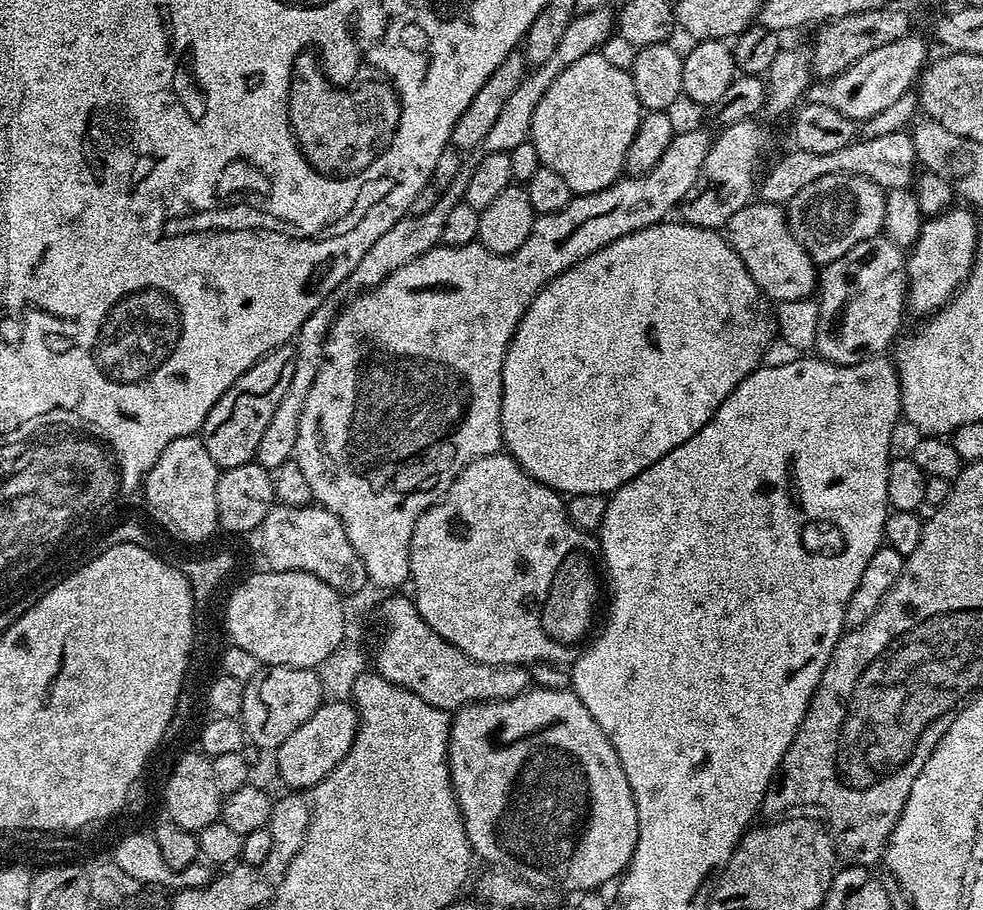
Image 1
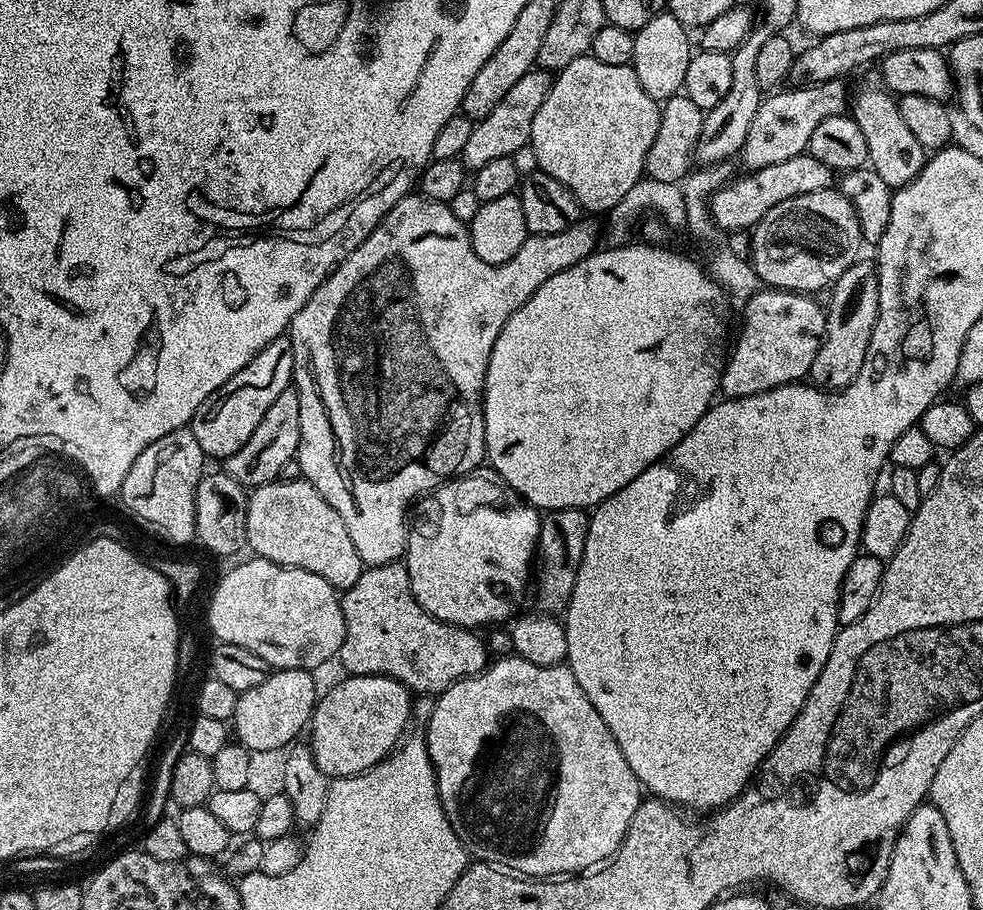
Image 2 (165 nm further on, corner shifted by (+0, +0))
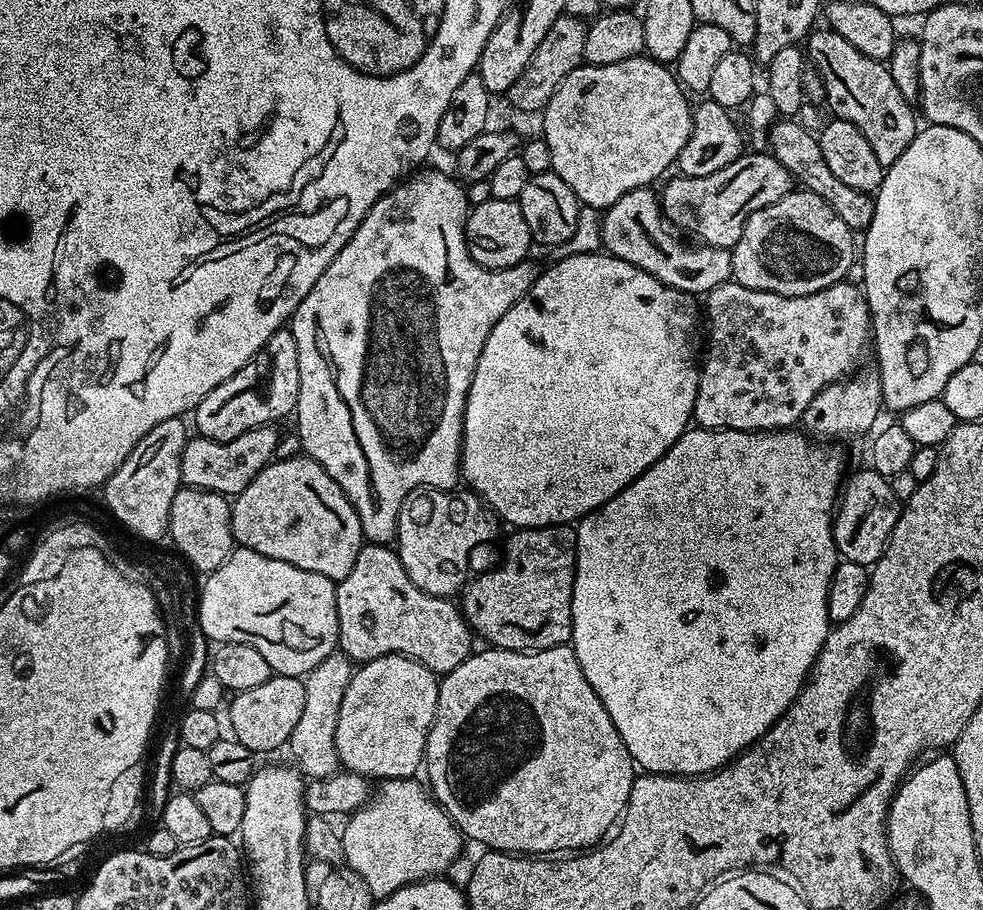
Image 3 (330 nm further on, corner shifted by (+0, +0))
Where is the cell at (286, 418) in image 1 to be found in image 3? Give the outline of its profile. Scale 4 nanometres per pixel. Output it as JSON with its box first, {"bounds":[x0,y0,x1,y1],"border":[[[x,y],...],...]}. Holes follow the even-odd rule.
{"bounds":[181,426,281,498],"border":[[[272,426],[255,428],[229,440],[211,440],[199,434],[193,435],[182,450],[181,485],[235,498],[242,490],[246,490],[246,486],[250,486],[250,482],[264,467],[272,463],[275,447],[281,437],[281,433],[276,430]]]}

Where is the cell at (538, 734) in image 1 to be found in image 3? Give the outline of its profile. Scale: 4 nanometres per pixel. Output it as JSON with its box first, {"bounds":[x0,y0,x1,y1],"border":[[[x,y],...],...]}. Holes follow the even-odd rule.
{"bounds":[423,644,638,858],"border":[[[559,644],[541,652],[511,652],[505,648],[491,646],[485,649],[485,652],[473,651],[472,655],[466,658],[466,662],[462,662],[462,666],[443,673],[440,680],[438,706],[434,722],[430,726],[423,762],[426,772],[428,768],[426,784],[436,803],[456,823],[461,837],[468,839],[469,836],[470,839],[485,844],[483,847],[493,852],[511,852],[533,858],[544,858],[549,854],[576,854],[599,845],[623,817],[632,784],[638,775],[638,768],[626,750],[618,730],[614,730],[614,722],[610,722],[606,706],[602,706],[598,694],[594,694],[594,686],[586,682],[586,674],[582,674],[582,666],[574,650],[568,644]]]}

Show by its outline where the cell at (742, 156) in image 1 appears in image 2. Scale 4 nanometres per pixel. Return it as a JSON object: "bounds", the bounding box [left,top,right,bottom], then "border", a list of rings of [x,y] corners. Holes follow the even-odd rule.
{"bounds":[738,79,850,168],"border":[[[843,79],[827,80],[825,84],[792,86],[789,92],[777,90],[765,95],[758,106],[758,114],[754,114],[754,122],[750,122],[750,134],[746,134],[746,142],[738,152],[739,158],[744,159],[744,168],[774,166],[786,162],[786,158],[805,155],[814,126],[818,126],[822,118],[842,116],[849,111],[850,92],[844,89],[844,84]]]}

